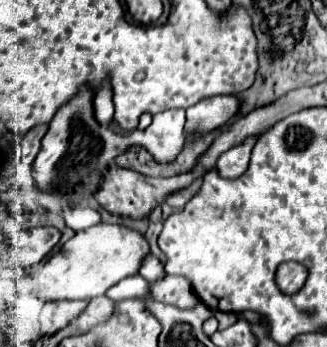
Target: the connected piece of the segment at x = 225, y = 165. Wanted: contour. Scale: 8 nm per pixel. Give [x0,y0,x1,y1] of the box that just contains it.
[217,136,259,180]

